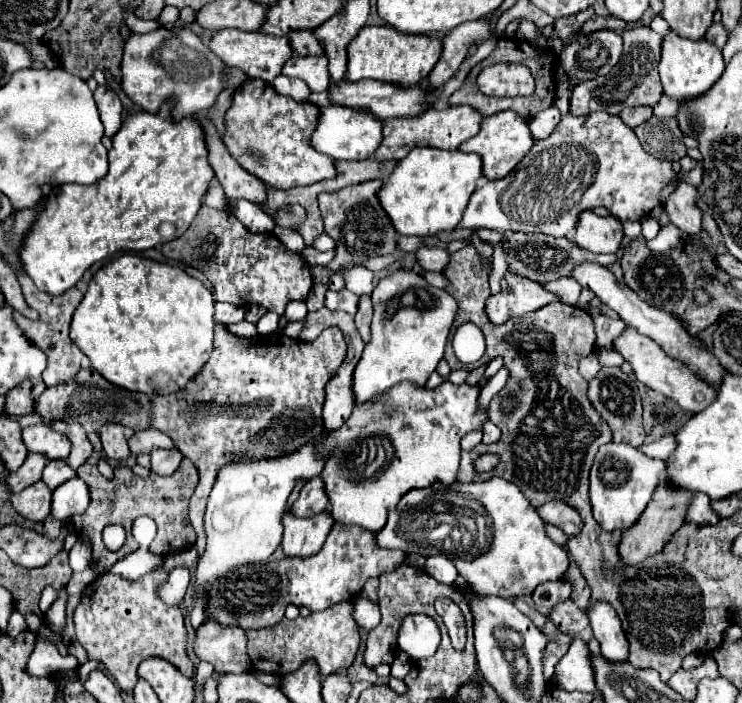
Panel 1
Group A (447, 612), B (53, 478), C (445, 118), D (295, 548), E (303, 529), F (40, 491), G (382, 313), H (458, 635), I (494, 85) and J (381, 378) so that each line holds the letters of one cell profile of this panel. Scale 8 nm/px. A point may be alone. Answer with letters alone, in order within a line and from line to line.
A H
B
C
D E
F
G J
I

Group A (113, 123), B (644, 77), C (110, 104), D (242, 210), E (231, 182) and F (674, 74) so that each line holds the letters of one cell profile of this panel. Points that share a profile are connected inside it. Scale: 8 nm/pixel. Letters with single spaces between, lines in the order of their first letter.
A C
B
D
E
F

